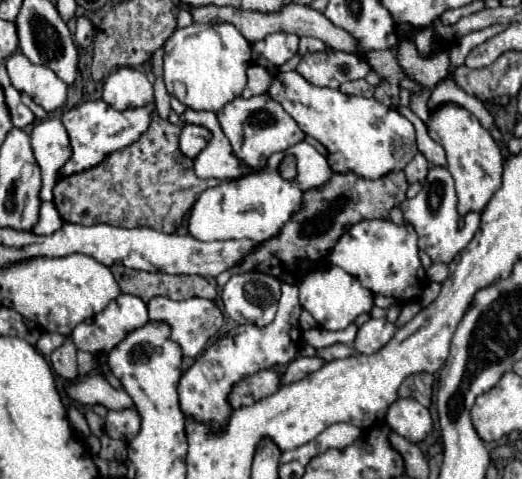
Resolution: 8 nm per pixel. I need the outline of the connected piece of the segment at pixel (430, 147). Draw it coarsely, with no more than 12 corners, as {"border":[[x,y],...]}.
{"border":[[397,108],[417,130],[419,152],[433,166],[447,166],[445,148],[429,138],[427,126],[409,110]]}

